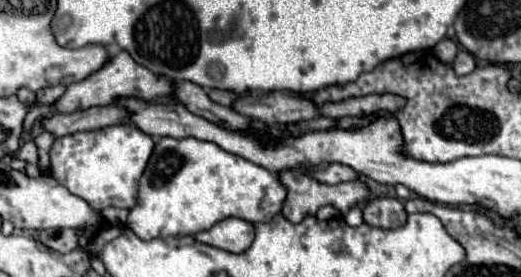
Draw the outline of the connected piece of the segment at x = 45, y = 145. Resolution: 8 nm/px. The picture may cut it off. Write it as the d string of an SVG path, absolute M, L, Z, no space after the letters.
M43 131L35 137L35 145L39 149L39 169L41 169L41 173L49 171L49 151L51 151L53 141L55 141L55 135L47 133L47 131Z

